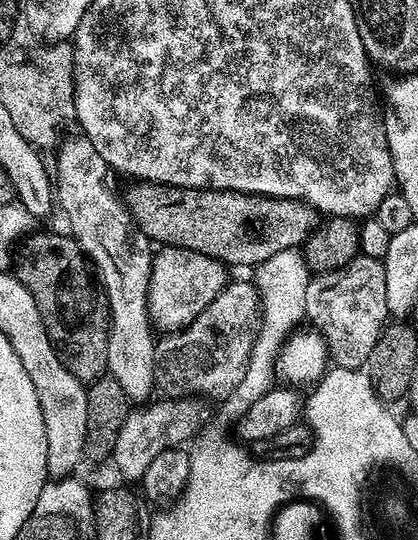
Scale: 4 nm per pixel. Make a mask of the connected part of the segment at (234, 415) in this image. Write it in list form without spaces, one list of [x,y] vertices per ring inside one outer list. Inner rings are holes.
[[[300,249],[278,251],[270,259],[255,266],[254,273],[260,276],[260,281],[255,282],[256,291],[260,297],[260,312],[256,342],[252,345],[252,358],[248,364],[248,377],[244,377],[244,385],[240,385],[240,393],[232,396],[232,405],[223,412],[226,420],[236,423],[247,412],[249,407],[266,395],[273,388],[272,376],[278,373],[278,358],[281,350],[296,325],[302,321],[302,310],[306,307],[306,287],[310,280],[310,268],[302,259]]]

